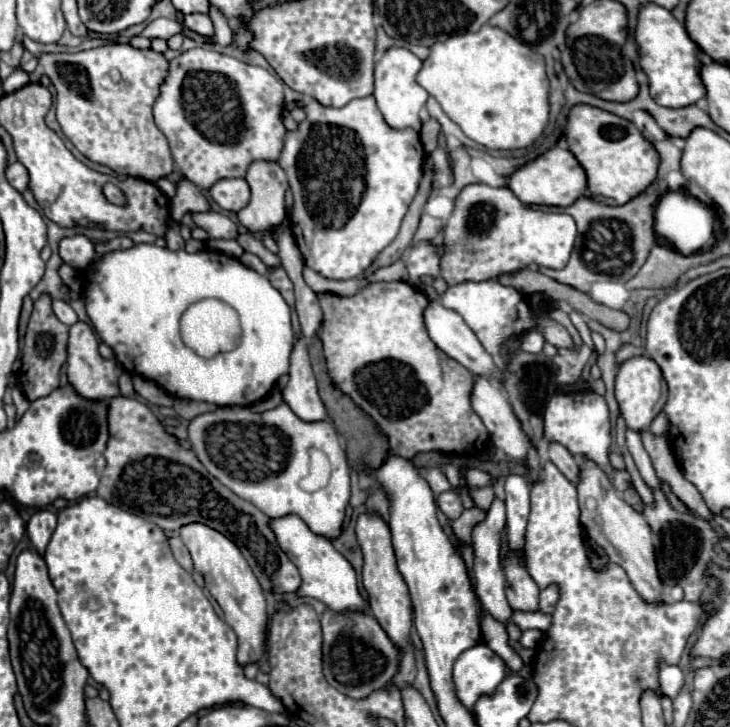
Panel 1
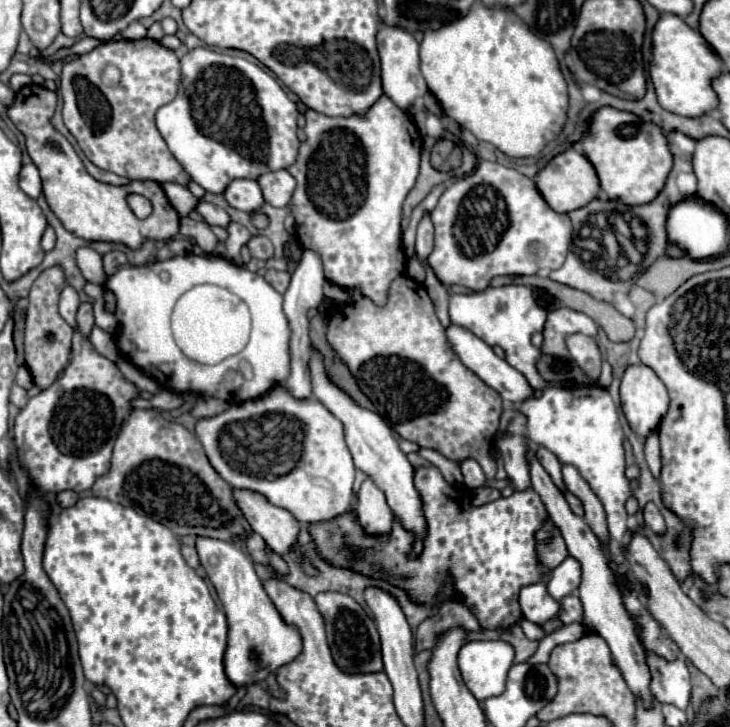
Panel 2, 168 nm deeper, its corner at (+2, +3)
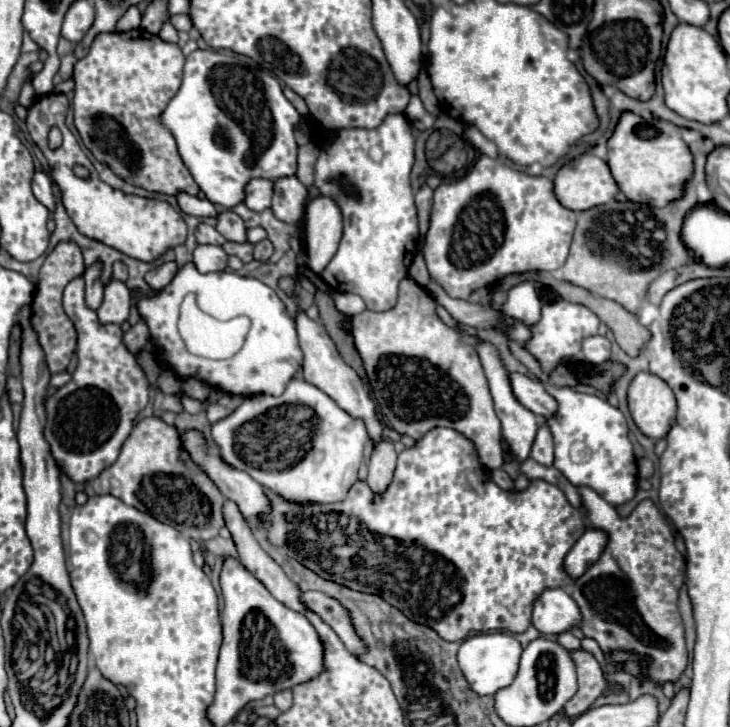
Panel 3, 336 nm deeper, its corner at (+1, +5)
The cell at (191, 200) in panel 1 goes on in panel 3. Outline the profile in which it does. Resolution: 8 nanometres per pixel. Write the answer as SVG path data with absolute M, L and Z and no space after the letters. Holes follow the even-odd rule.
M226 210L218 216L218 224L216 230L228 240L228 242L246 242L246 226L242 222L242 218L238 214L234 214L232 210Z

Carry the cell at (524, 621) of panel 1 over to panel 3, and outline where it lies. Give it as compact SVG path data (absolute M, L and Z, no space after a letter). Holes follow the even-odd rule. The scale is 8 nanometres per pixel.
M580 488L580 496L590 526L606 530L610 536L600 560L594 562L570 590L570 596L582 610L582 632L600 644L608 672L620 670L620 666L608 660L608 654L622 648L652 658L648 674L656 684L676 682L688 664L684 624L678 612L678 592L684 584L684 558L674 546L672 528L668 538L666 516L660 514L652 500L642 500L630 516L620 518L614 506L606 504L594 490Z

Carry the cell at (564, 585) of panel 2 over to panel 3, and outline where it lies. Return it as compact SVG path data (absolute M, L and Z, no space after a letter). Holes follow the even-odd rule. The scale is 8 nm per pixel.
M588 528L566 556L566 564L564 564L566 572L572 578L582 576L582 572L586 572L586 568L598 560L606 544L608 544L608 534L604 530Z

